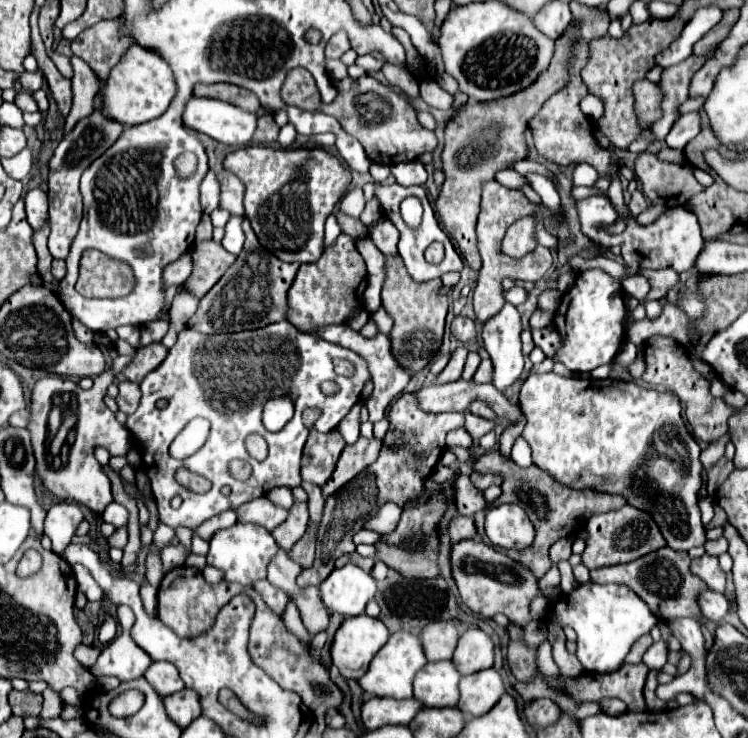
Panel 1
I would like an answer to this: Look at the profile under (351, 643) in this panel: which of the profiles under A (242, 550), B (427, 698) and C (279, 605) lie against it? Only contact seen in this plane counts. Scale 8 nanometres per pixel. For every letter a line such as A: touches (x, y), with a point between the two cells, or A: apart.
A: apart
B: apart
C: apart

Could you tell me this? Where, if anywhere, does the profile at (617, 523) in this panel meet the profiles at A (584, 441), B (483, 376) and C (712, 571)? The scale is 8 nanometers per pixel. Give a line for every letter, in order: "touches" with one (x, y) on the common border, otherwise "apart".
A: touches (650, 517)
B: apart
C: apart

